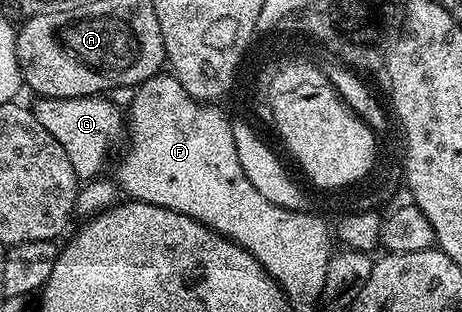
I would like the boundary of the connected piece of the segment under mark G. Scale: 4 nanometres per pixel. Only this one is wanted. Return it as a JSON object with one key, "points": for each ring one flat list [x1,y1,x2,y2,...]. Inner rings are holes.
{"points":[[93,96,90,98,41,98,37,97,35,99,36,103,31,103,30,109,33,114,35,114,37,120,42,124,42,128,46,128,46,132,50,132,50,136,54,136,54,140,58,140,58,144,62,144,63,150,66,152,66,156,70,159,70,165,74,168,74,172,76,173,77,179,80,180,92,180,97,177,101,173,100,170,104,166,104,161,108,158,108,149,111,148,112,145,115,144,116,141,121,141,122,135,126,130,126,118,122,113,121,107,116,106,113,103,107,101,104,96]]}

